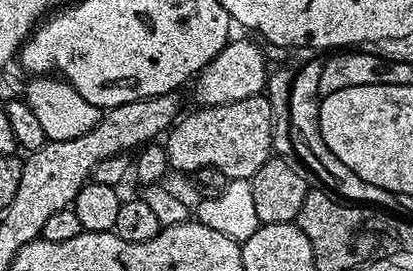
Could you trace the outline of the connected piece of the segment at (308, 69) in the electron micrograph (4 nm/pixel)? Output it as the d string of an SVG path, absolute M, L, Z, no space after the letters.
M317 58L317 60L311 60L294 71L291 100L289 101L289 131L291 132L291 144L295 148L297 162L310 175L313 173L322 182L318 183L328 193L335 196L337 182L349 182L351 168L347 168L347 164L343 164L343 160L339 160L339 156L335 156L335 152L331 152L331 148L327 148L327 144L323 144L323 132L319 128L319 108L323 97L319 88L322 66L323 60Z

